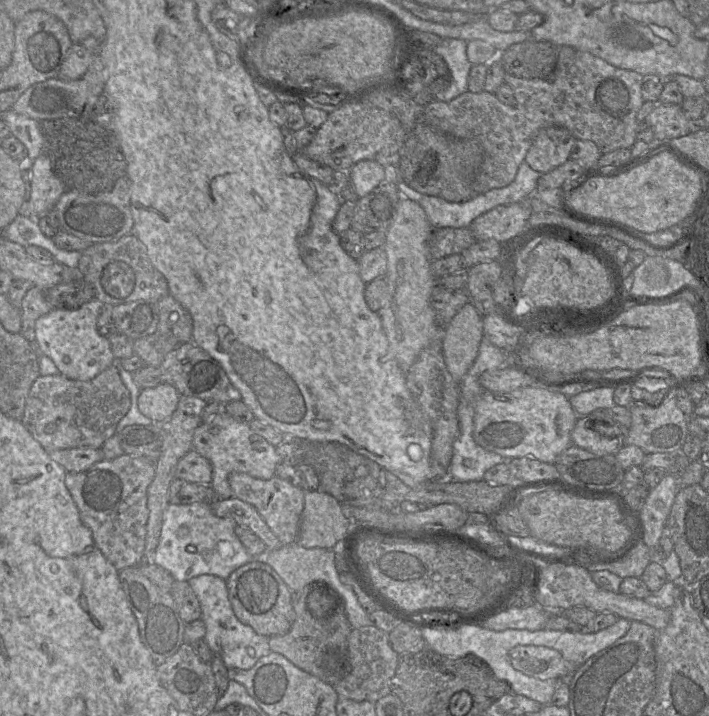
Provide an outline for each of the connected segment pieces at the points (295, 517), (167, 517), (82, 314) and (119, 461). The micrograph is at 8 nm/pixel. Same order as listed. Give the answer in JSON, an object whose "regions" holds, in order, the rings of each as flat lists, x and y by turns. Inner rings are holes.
{"regions":[[[233,472,229,475,228,481,232,490,232,496,254,506,282,545,297,542,304,508,305,490,293,486,277,475,271,479,262,480,246,473]],[[208,502,169,503,163,513,159,542,151,562,169,571,176,581,188,581,203,574,215,575,226,581,234,570,254,560,235,534,236,526,231,518,217,517],[180,527,188,529,186,537,177,535]],[[93,306,68,310,53,308,36,320,34,341,40,352,53,361,59,374,68,379,88,381,116,363,108,336,97,329]],[[123,453,112,460,103,459,86,470,66,472,65,485,79,510,81,521,91,530,95,545,118,571,139,566,144,561,147,489,155,469,155,460]]]}

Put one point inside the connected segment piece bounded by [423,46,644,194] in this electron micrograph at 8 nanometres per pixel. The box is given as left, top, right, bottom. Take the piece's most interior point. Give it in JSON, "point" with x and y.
{"point":[594,100]}

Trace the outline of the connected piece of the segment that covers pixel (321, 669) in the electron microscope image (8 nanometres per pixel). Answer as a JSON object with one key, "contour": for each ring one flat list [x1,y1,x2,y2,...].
{"contour":[[315,581,292,593,295,620,284,635,269,637,271,651,285,656,297,667,335,685,350,673,348,636,352,631,343,597,324,581]]}

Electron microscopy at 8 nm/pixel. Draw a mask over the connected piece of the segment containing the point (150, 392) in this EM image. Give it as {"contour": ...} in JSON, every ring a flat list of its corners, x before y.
{"contour":[[159,383,153,388,141,389,137,404,139,411,153,423,163,423,176,410,180,396,173,386]]}

